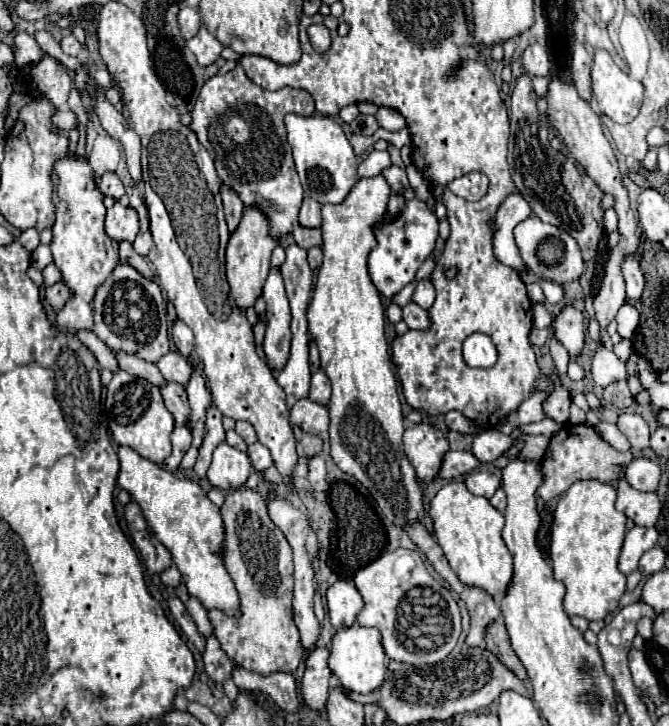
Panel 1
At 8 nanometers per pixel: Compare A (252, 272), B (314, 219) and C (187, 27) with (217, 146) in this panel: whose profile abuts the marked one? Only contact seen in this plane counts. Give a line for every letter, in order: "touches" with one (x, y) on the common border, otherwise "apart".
A: touches (267, 221)
B: touches (299, 208)
C: apart

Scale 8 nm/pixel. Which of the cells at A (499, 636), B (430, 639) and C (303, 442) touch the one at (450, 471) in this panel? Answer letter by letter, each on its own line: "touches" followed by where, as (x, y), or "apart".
A: apart
B: apart
C: apart

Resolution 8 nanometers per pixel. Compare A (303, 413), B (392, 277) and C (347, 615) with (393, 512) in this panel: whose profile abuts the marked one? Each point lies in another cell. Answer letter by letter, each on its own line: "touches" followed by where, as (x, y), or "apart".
A: touches (329, 419)
B: touches (369, 255)
C: apart

